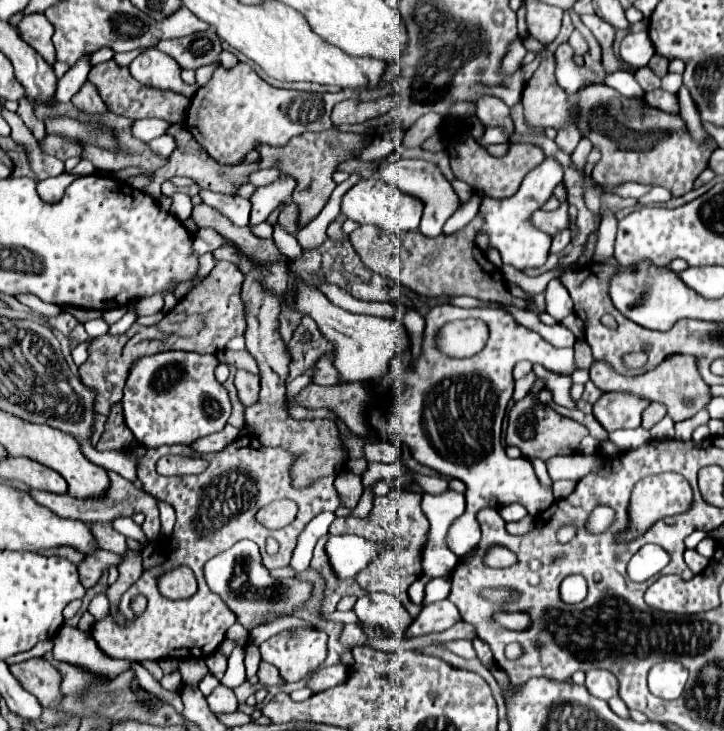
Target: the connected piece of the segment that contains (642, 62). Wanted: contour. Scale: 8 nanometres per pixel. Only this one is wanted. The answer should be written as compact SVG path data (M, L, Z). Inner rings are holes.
M632 32L620 42L620 58L632 66L646 66L654 54L648 32Z

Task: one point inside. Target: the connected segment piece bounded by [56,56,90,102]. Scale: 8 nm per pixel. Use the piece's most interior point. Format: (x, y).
(68, 85)

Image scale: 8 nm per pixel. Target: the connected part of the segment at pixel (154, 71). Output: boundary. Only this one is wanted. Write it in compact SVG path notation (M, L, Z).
M146 48L140 52L130 64L130 74L144 86L172 90L184 94L186 98L192 98L198 90L198 86L186 86L180 80L180 66L172 56L158 52L158 48Z

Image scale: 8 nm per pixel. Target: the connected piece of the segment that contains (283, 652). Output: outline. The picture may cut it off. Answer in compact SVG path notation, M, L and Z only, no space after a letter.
M296 628L298 634L292 638L288 632L280 632L272 638L268 638L264 644L260 644L260 652L262 652L262 660L274 664L280 670L280 676L286 682L298 682L302 678L306 678L308 674L312 674L324 660L328 654L328 636L322 630L308 630L308 628Z

